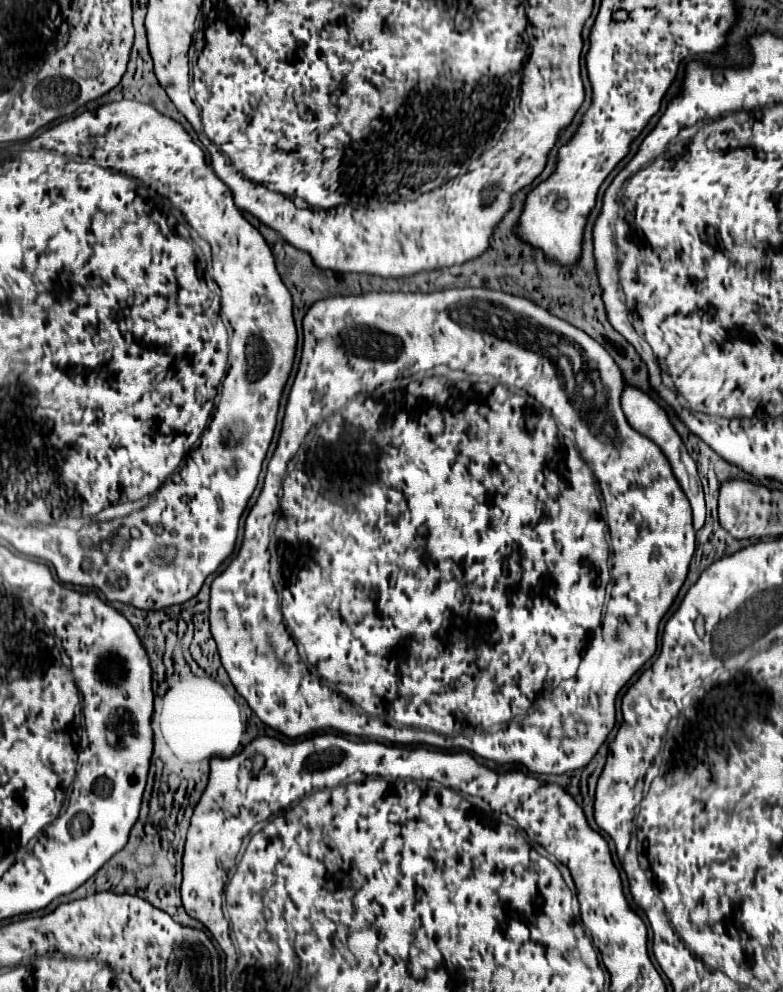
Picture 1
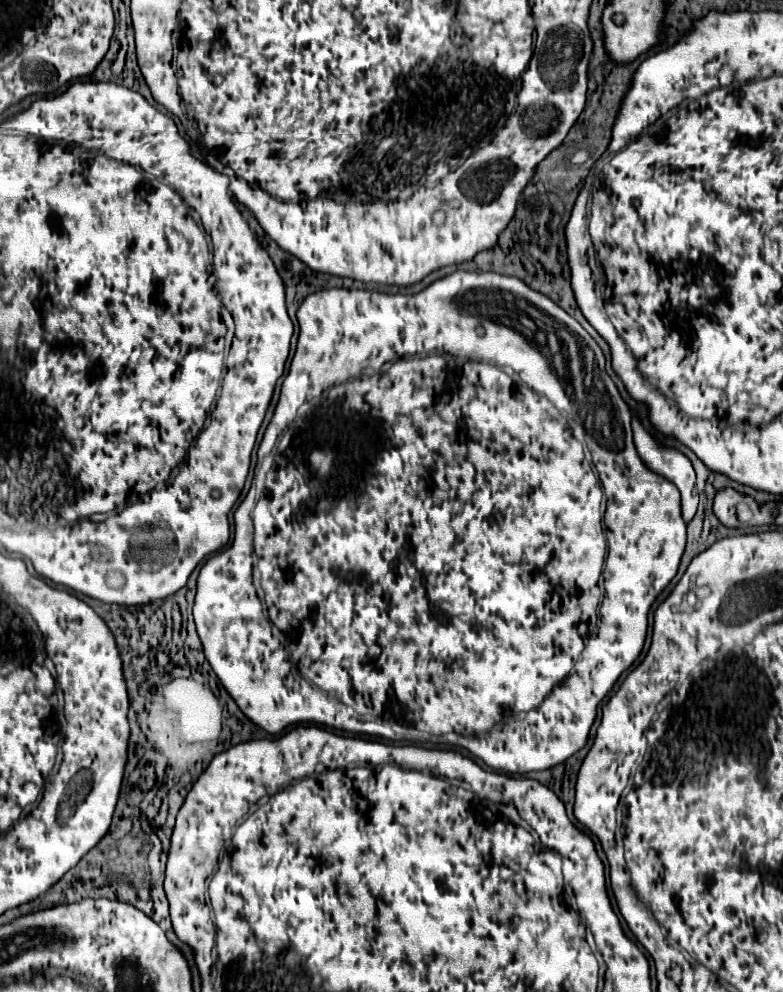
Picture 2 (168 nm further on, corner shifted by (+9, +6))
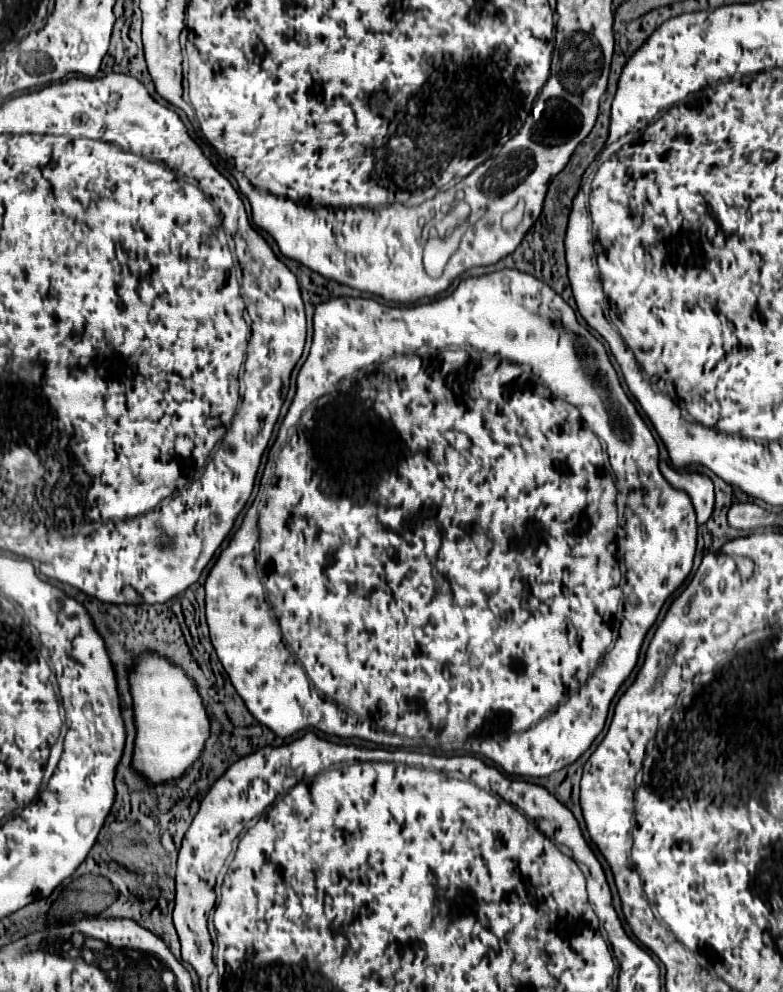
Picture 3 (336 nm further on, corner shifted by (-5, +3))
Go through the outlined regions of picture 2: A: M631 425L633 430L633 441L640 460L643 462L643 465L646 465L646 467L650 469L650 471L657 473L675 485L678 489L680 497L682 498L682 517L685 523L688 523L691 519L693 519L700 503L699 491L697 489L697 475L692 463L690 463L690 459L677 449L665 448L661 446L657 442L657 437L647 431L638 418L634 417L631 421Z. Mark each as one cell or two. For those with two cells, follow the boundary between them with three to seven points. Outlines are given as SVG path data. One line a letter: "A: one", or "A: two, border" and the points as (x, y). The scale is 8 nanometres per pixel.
A: one

